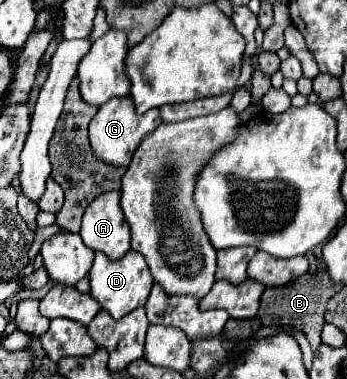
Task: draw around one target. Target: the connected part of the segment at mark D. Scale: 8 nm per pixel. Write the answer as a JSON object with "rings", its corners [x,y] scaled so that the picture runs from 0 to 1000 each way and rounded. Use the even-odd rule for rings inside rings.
{"rings":[[[369,662],[352,683],[340,689],[311,689],[311,678],[300,668],[277,668],[277,683],[271,683],[271,699],[259,710],[259,752],[265,752],[265,768],[259,778],[294,805],[300,821],[311,821],[329,842],[346,842],[357,836],[363,826],[386,821],[392,810],[415,805],[427,778],[432,778],[432,763],[438,763],[438,726],[427,715],[427,699],[415,689],[415,678],[392,662]]]}

